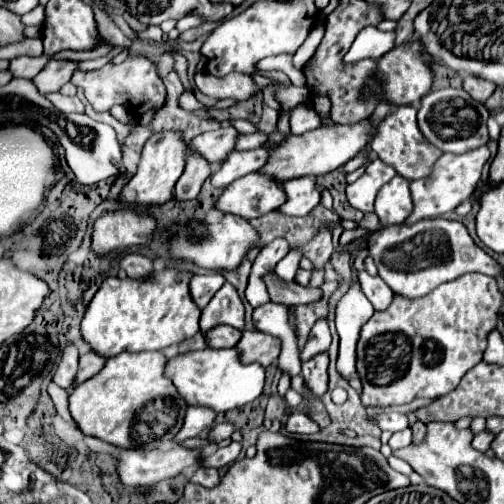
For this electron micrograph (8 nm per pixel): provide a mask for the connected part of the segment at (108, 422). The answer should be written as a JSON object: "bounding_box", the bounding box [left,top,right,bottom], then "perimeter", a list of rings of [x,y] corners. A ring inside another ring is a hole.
{"bounding_box":[70,351,188,449],"perimeter":[[[162,351],[124,353],[108,359],[100,373],[70,393],[70,413],[80,431],[116,447],[170,449],[188,405],[174,383],[164,377],[166,361]]]}

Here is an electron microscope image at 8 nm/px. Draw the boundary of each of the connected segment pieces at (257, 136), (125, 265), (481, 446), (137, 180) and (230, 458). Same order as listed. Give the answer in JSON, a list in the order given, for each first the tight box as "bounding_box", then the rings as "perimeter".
[{"bounding_box":[236,133,270,149],"perimeter":[[[250,133],[250,135],[240,135],[236,149],[258,149],[262,143],[270,141],[268,133]]]},{"bounding_box":[120,253,152,277],"perimeter":[[[128,253],[120,259],[120,269],[128,275],[128,277],[146,277],[152,273],[152,261],[140,253]]]},{"bounding_box":[472,429,494,452],"perimeter":[[[485,429],[474,436],[472,446],[481,452],[486,452],[490,448],[493,439],[494,435]]]},{"bounding_box":[122,131,188,205],"perimeter":[[[162,131],[152,135],[142,149],[142,159],[138,163],[136,175],[128,181],[128,185],[122,191],[122,203],[124,205],[160,205],[170,201],[174,195],[174,185],[184,171],[186,157],[188,157],[188,143],[182,139],[180,131]]]},{"bounding_box":[202,443,240,469],"perimeter":[[[230,443],[228,447],[218,449],[218,451],[212,453],[212,455],[206,455],[206,457],[202,459],[202,461],[204,461],[202,467],[214,467],[214,469],[218,469],[218,467],[230,465],[230,463],[236,461],[238,453],[240,453],[240,443]]]}]

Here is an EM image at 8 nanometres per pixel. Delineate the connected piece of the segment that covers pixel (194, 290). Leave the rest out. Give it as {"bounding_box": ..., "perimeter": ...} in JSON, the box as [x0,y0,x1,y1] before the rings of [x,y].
{"bounding_box":[190,273,226,309],"perimeter":[[[208,273],[208,275],[194,275],[190,281],[190,293],[192,299],[200,309],[208,305],[208,301],[214,297],[214,293],[226,283],[222,273]]]}

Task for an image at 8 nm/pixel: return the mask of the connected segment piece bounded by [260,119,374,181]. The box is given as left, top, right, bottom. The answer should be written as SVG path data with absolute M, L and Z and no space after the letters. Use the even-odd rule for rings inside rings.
M370 119L350 123L350 125L328 125L328 127L318 127L314 131L308 131L304 135L290 135L284 139L278 147L264 145L270 151L270 159L260 173L272 175L278 181L288 181L296 177L306 177L306 175L326 175L330 171L340 169L346 165L354 155L358 155L370 141L370 135L374 133L374 125Z

